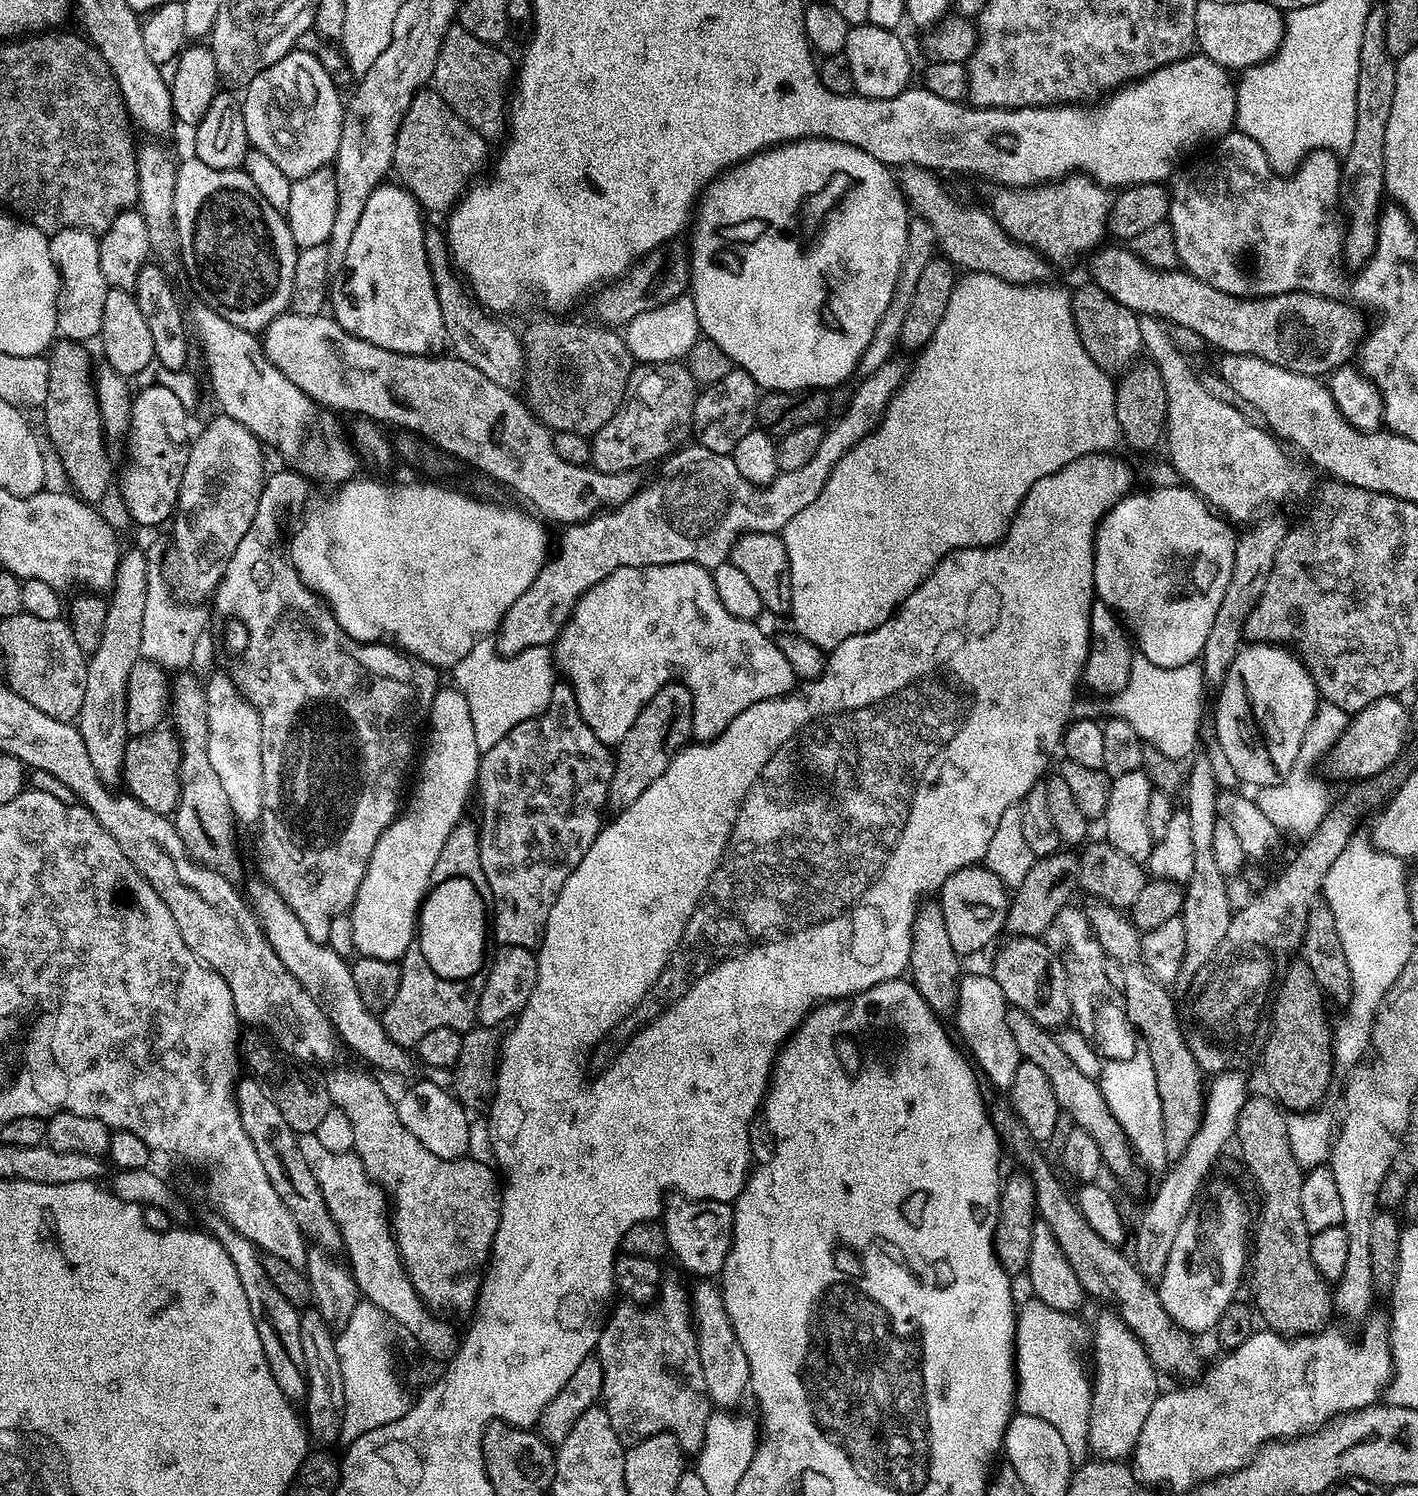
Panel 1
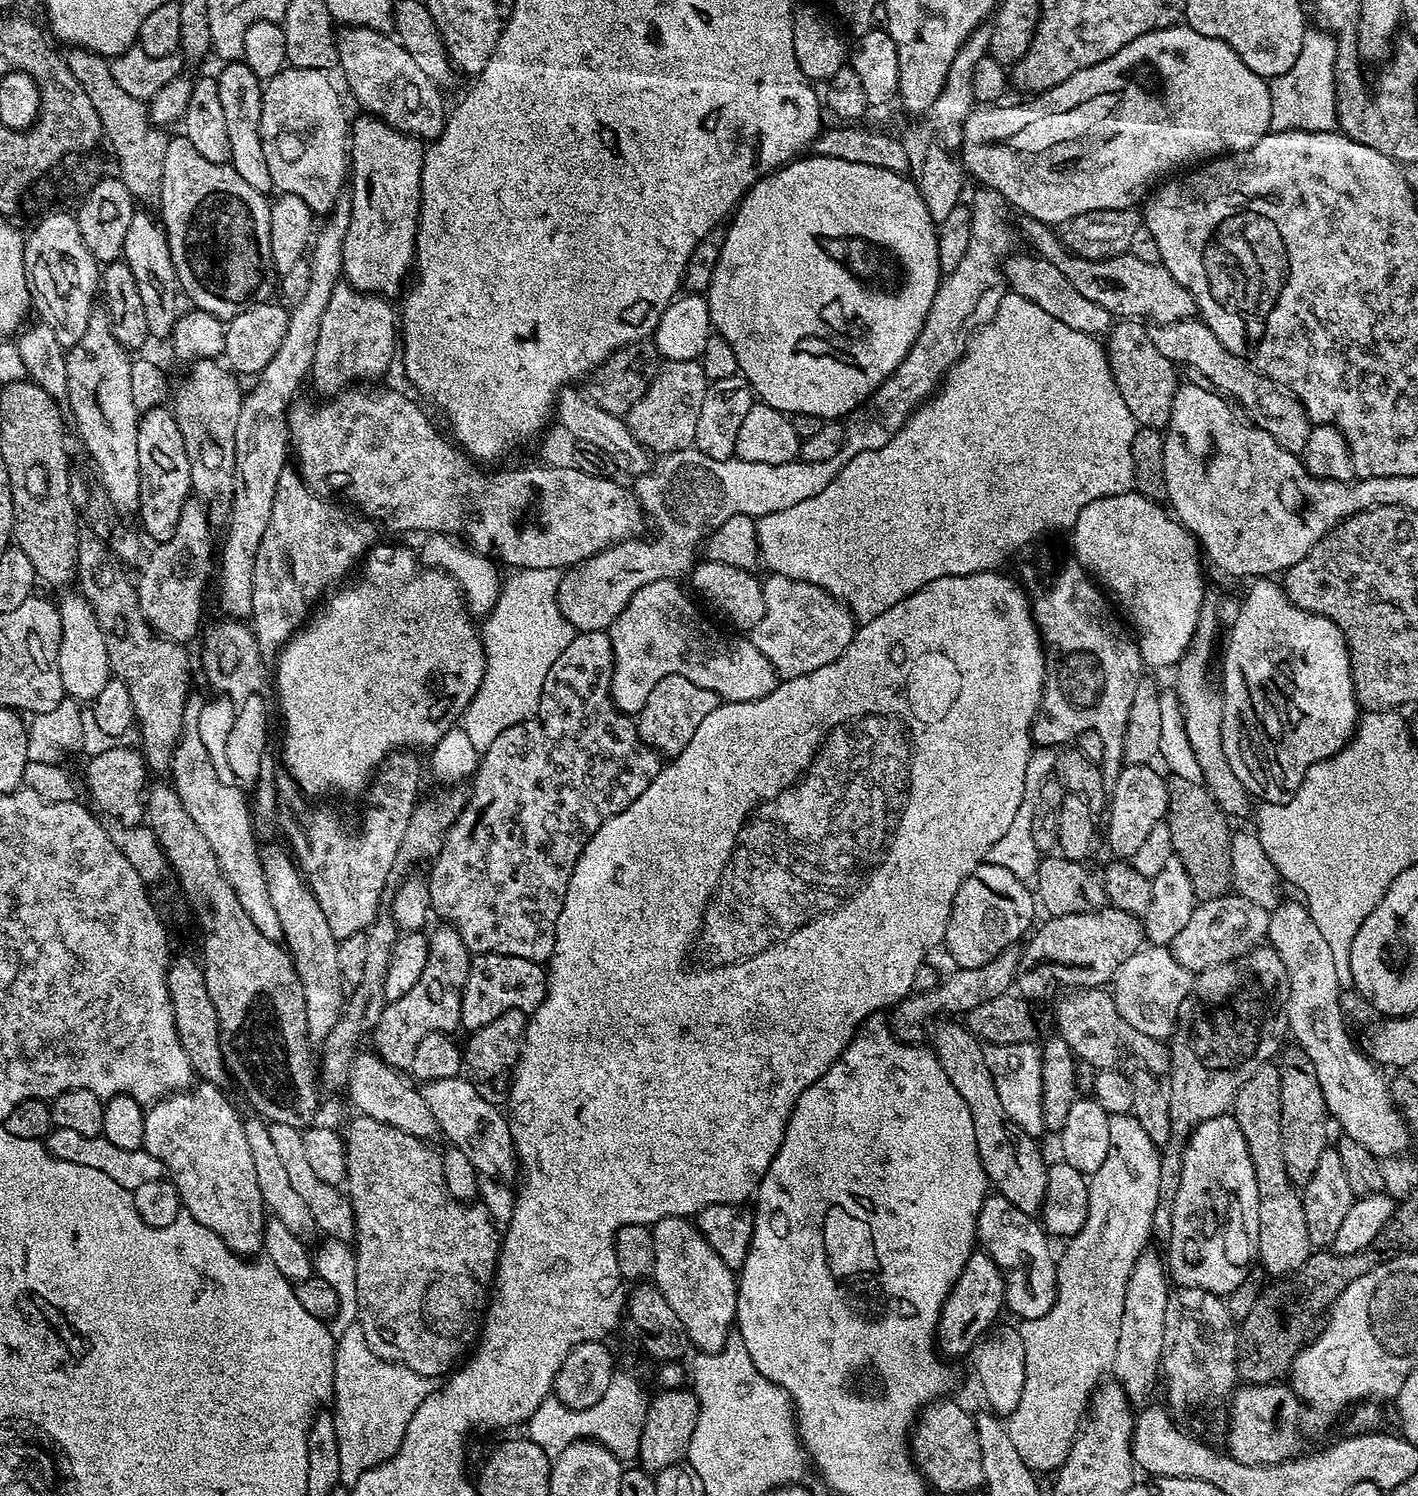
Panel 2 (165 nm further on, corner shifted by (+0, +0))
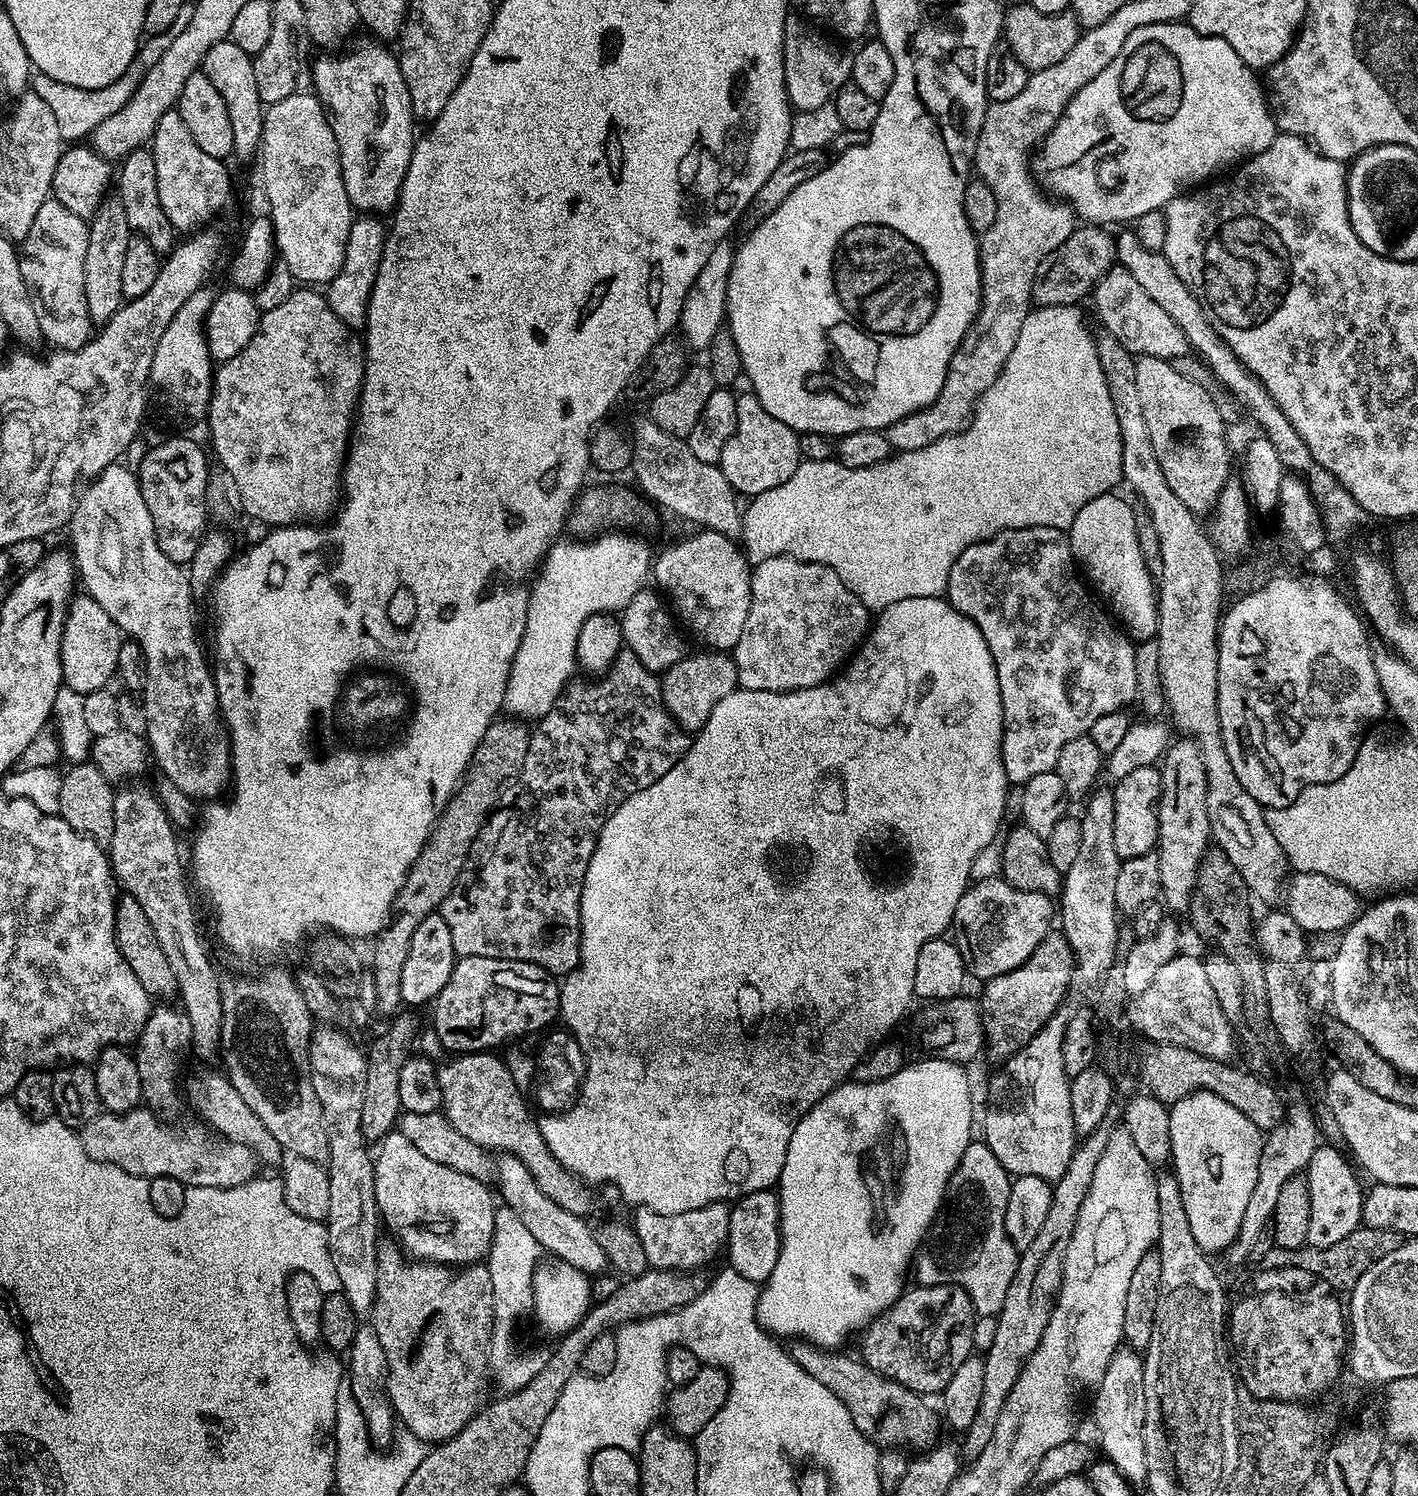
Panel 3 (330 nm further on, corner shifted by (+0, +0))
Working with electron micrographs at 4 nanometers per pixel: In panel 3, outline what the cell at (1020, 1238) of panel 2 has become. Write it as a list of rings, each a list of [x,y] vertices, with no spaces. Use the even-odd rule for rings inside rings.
[[[973,1142],[966,1146],[958,1166],[948,1180],[948,1188],[944,1191],[942,1210],[936,1213],[928,1232],[920,1241],[920,1249],[914,1257],[914,1276],[921,1285],[957,1284],[970,1294],[976,1315],[1000,1315],[1002,1302],[1006,1298],[1006,1290],[1010,1290],[1010,1282],[1016,1273],[1018,1250],[1006,1235],[1006,1198],[1010,1198],[1010,1174],[994,1158],[988,1145],[983,1142]]]

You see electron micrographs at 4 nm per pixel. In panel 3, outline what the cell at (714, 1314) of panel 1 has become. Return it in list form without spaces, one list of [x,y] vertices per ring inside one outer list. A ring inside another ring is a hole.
[[[727,1203],[702,1206],[698,1210],[686,1210],[686,1214],[658,1214],[649,1208],[636,1208],[634,1227],[638,1238],[642,1238],[642,1247],[646,1249],[646,1258],[649,1265],[654,1268],[670,1268],[673,1272],[691,1272],[703,1269],[707,1260],[716,1256],[716,1251],[721,1251],[722,1245],[728,1239],[728,1209]]]

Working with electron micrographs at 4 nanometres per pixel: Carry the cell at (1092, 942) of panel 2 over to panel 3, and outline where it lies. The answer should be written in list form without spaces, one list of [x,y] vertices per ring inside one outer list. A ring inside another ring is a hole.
[[[1049,931],[1022,966],[983,981],[978,995],[984,1023],[984,1052],[995,1062],[1009,1060],[1065,1003],[1072,986],[1074,953],[1063,931]]]

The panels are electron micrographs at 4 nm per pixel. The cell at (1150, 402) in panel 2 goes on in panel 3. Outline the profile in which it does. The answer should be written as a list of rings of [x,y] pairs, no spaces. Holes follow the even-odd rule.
[[[1141,356],[1136,361],[1136,376],[1142,414],[1150,430],[1150,446],[1154,446],[1154,458],[1158,458],[1166,482],[1170,482],[1170,490],[1191,512],[1211,513],[1220,491],[1230,480],[1228,440],[1224,437],[1226,427],[1221,415],[1206,390],[1178,374],[1169,361]]]

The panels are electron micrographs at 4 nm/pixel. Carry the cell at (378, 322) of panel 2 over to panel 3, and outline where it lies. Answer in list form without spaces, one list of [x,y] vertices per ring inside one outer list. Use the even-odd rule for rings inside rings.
[[[360,214],[355,217],[350,226],[350,238],[346,238],[346,254],[342,258],[342,270],[326,285],[326,295],[330,302],[330,310],[346,322],[354,330],[363,329],[368,313],[368,303],[372,287],[378,274],[378,266],[384,253],[384,238],[386,224],[379,215]]]

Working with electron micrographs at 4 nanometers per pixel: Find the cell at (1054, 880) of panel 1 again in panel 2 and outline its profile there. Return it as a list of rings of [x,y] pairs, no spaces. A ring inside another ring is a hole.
[[[1010,947],[1002,954],[998,954],[998,958],[986,962],[986,966],[953,967],[952,973],[948,977],[944,976],[932,989],[913,991],[892,1005],[890,1009],[892,1033],[906,1044],[920,1044],[923,1036],[924,1039],[926,1036],[924,1023],[927,1020],[935,1021],[945,1014],[956,1014],[952,1012],[966,1014],[970,1010],[974,1010],[974,1006],[982,1006],[982,1002],[990,1002],[990,998],[1005,995],[1013,987],[1019,966],[1020,952],[1015,947]]]

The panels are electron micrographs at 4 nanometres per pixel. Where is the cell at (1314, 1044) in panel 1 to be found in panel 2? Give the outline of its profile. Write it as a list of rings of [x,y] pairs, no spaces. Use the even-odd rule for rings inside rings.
[[[1300,1047],[1287,1048],[1283,1049],[1278,1060],[1282,1086],[1282,1158],[1286,1162],[1286,1174],[1290,1174],[1292,1183],[1303,1186],[1310,1182],[1310,1178],[1314,1178],[1318,1158],[1322,1158],[1324,1149],[1329,1147],[1330,1117],[1311,1059]]]

